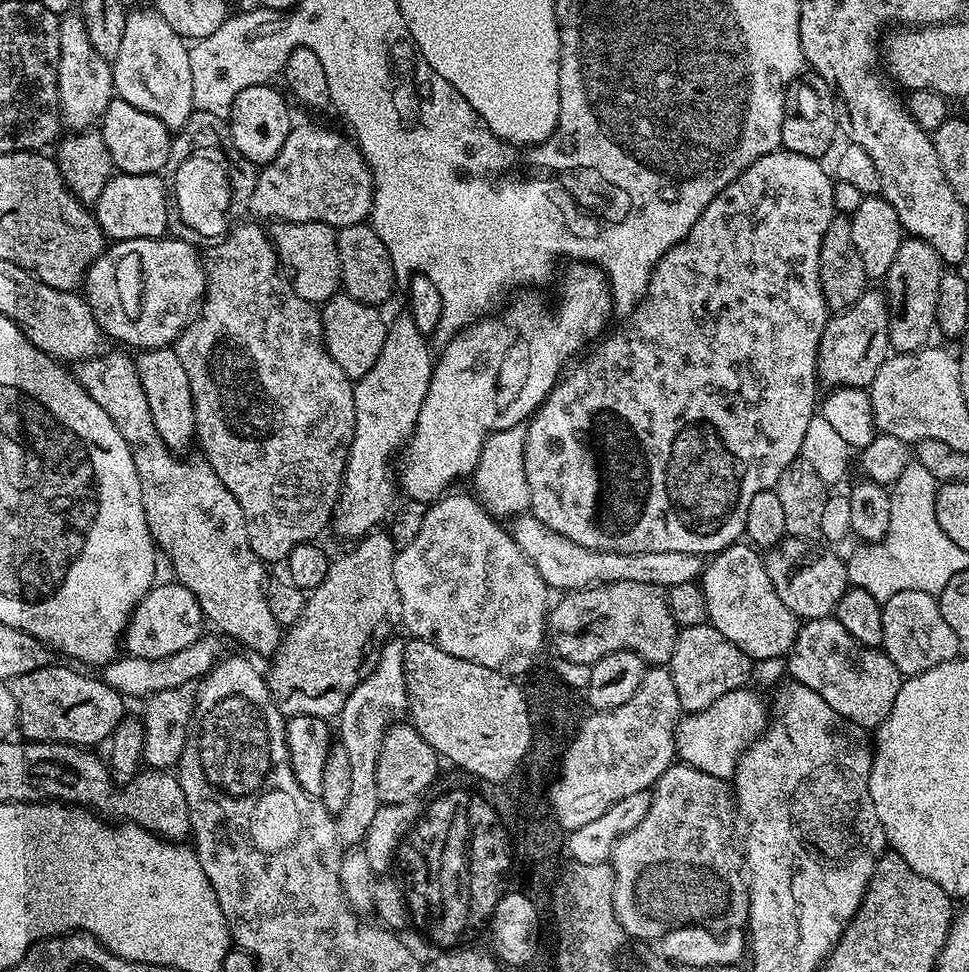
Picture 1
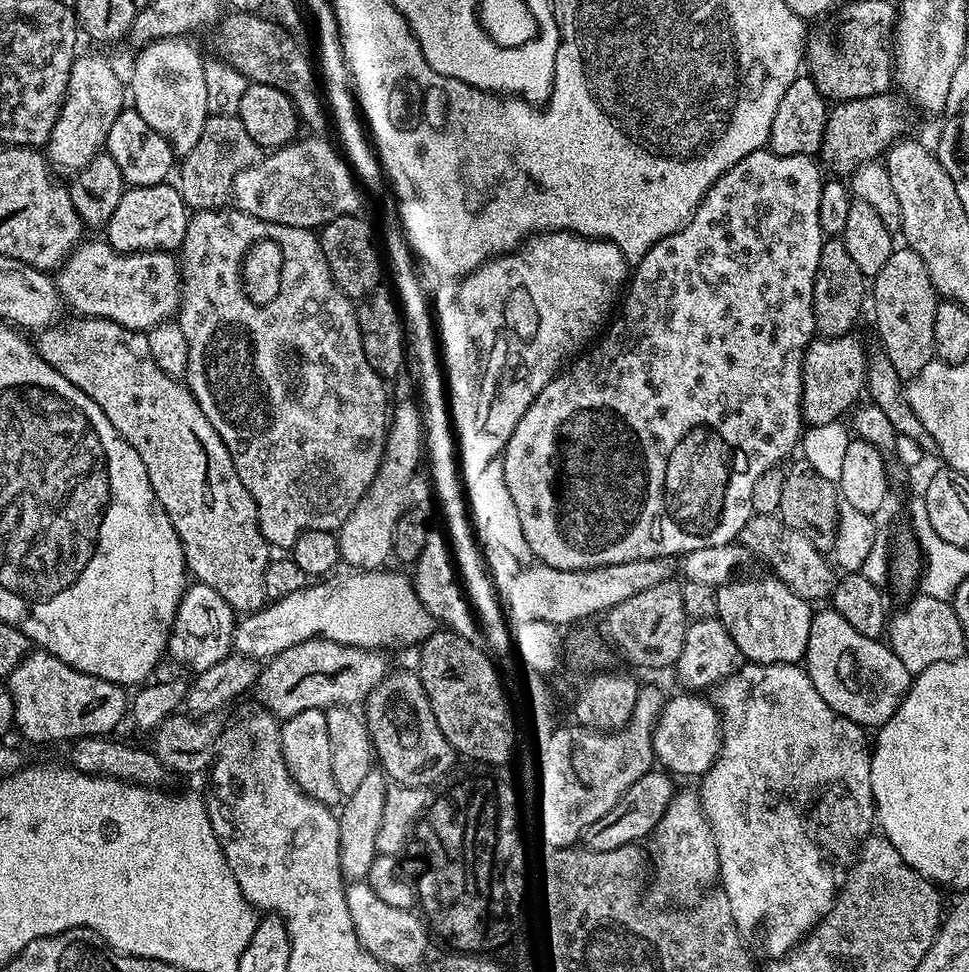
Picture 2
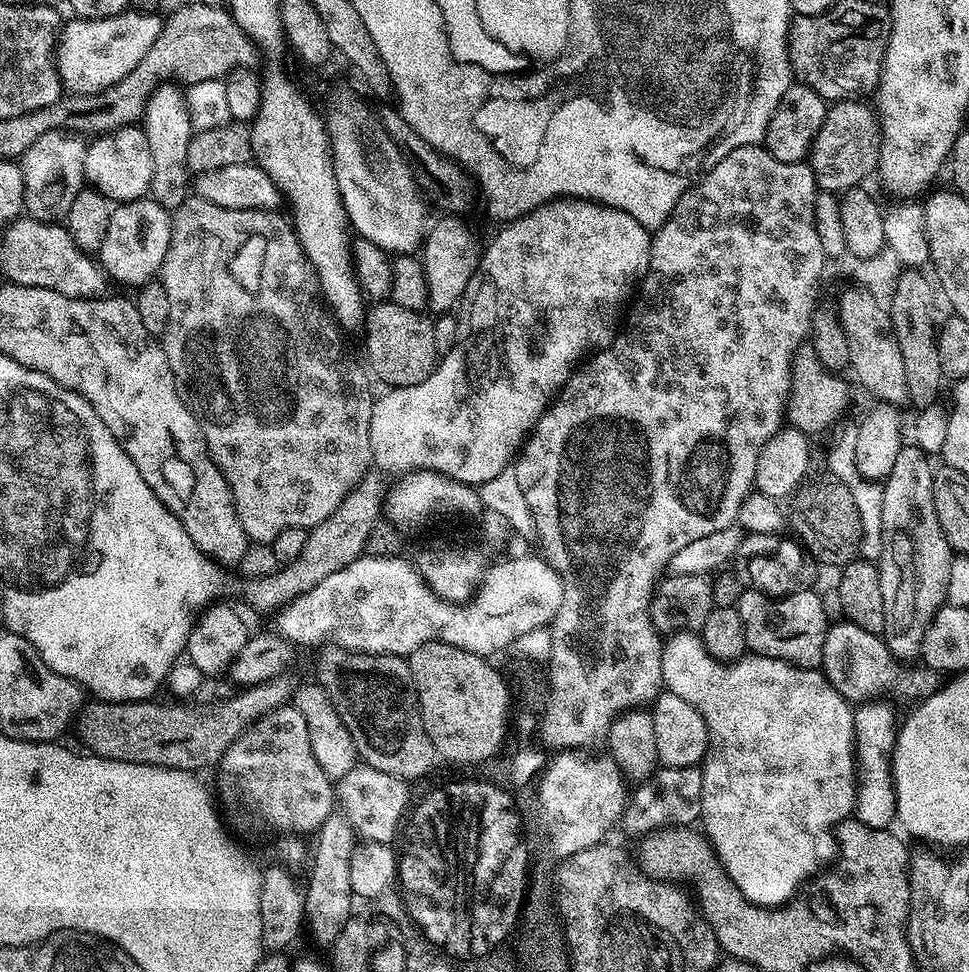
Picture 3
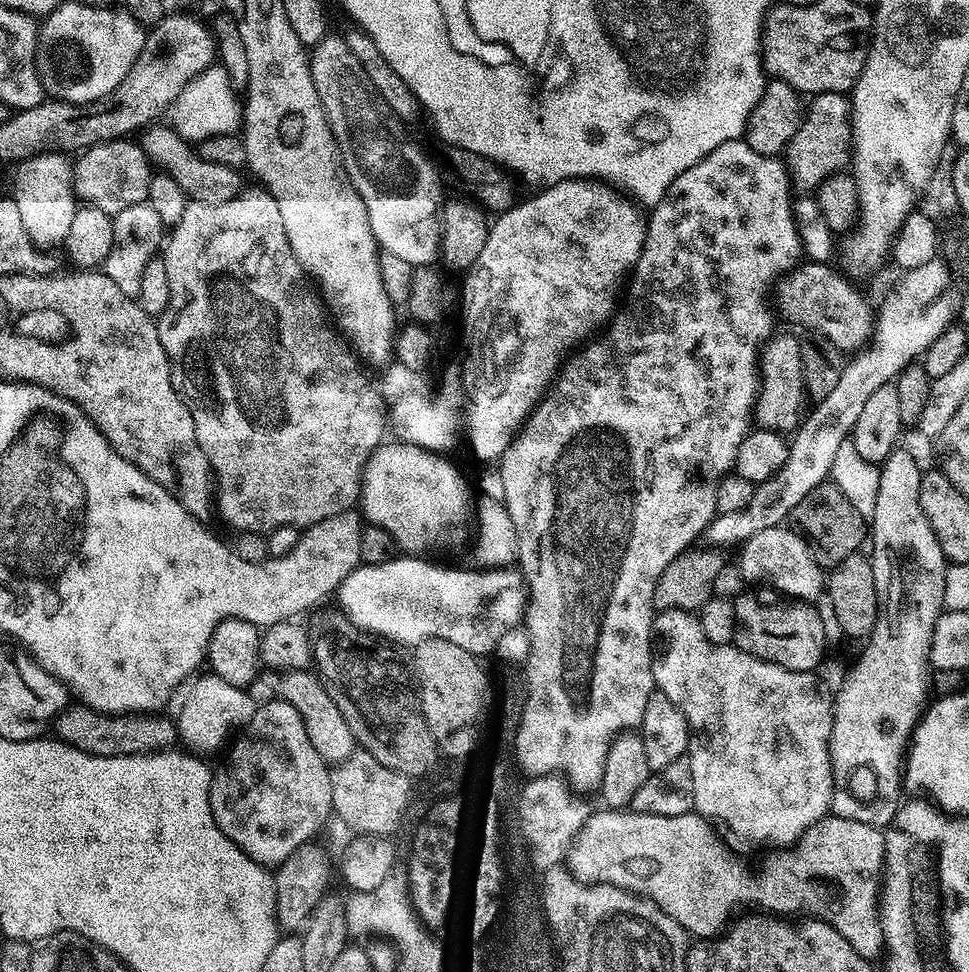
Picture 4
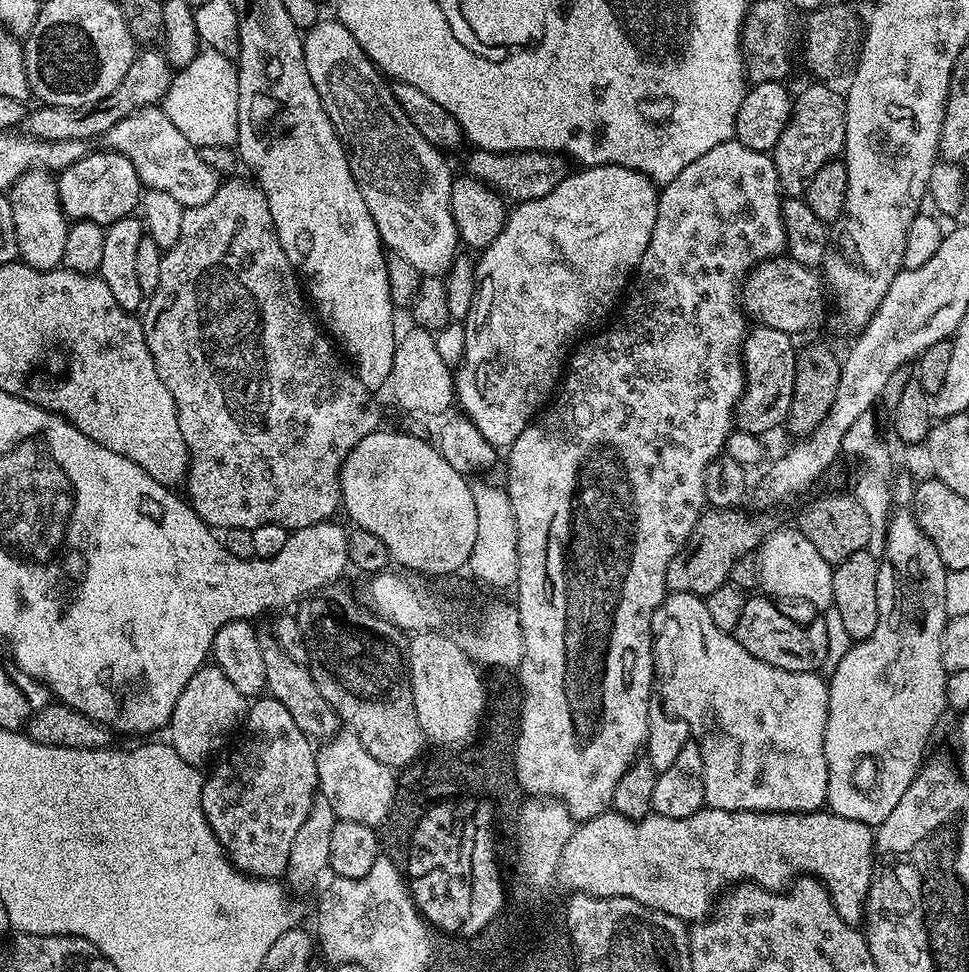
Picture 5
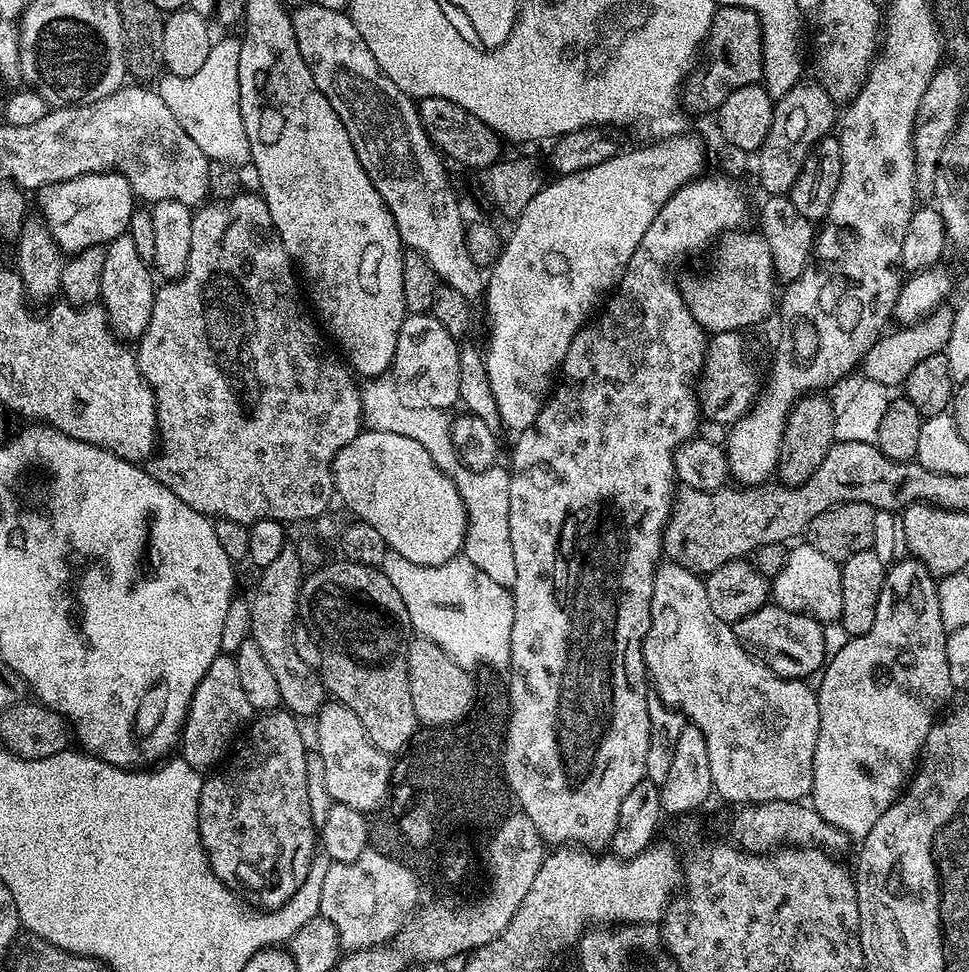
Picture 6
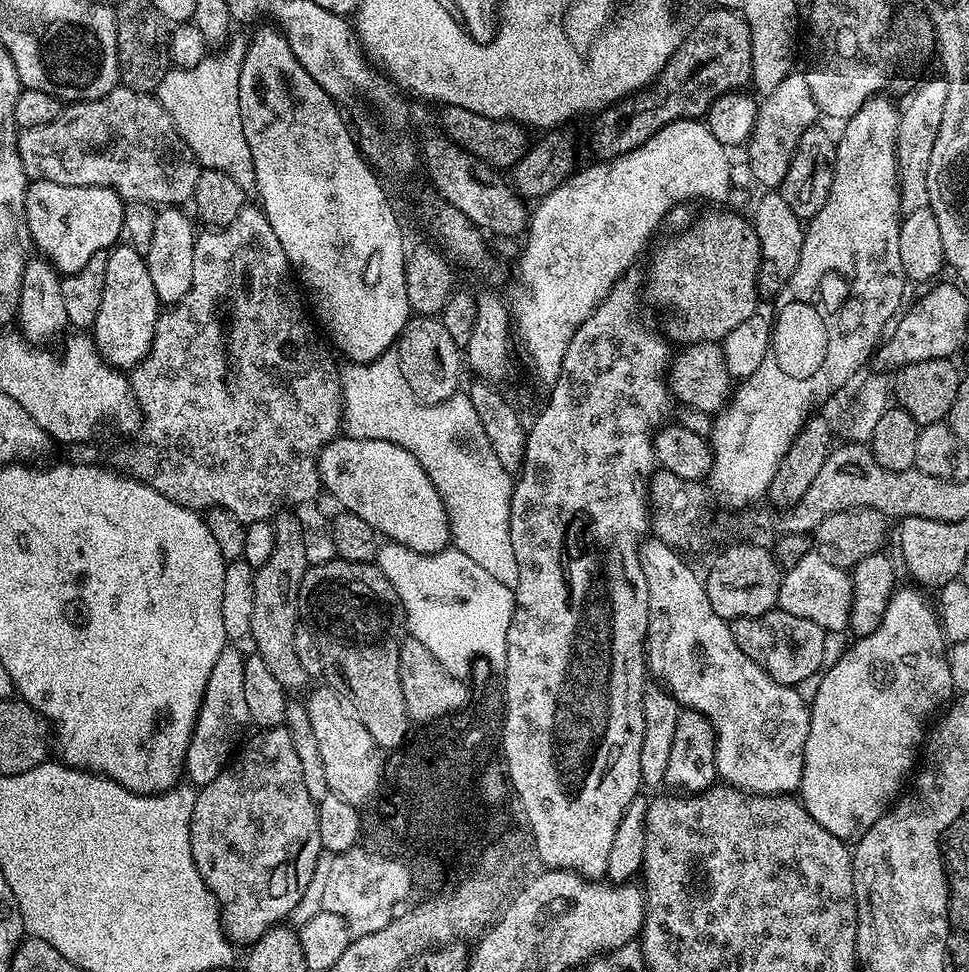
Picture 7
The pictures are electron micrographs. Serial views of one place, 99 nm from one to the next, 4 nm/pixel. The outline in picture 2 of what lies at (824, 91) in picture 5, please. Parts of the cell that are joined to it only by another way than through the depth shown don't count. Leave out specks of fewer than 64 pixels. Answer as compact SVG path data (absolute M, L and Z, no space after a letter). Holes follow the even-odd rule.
M891 91L883 92L877 96L870 98L854 98L853 100L839 101L829 111L828 121L826 122L826 130L822 138L822 146L820 147L819 155L824 156L823 163L833 168L835 175L840 178L851 177L852 173L863 164L871 164L879 161L881 157L887 153L889 147L896 143L905 135L904 132L912 124L912 112L914 108L911 103L903 95L895 94L892 96Z

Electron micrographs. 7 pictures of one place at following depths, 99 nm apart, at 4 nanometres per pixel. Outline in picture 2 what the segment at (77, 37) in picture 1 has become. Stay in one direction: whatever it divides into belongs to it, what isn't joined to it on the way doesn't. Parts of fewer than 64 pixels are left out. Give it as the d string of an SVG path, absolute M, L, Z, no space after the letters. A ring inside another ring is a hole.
M77 55L68 74L68 85L60 116L48 135L46 160L57 173L71 174L94 159L104 148L108 127L126 108L126 84L120 76L98 56Z

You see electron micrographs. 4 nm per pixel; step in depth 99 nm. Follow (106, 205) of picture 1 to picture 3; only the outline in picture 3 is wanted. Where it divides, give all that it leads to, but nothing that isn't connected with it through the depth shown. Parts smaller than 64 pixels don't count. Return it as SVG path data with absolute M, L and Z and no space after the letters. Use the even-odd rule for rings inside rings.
M151 198L120 202L110 214L110 226L106 226L106 238L98 253L98 263L109 277L122 284L143 286L159 273L164 265L166 250L172 237L172 218L169 209L163 208Z

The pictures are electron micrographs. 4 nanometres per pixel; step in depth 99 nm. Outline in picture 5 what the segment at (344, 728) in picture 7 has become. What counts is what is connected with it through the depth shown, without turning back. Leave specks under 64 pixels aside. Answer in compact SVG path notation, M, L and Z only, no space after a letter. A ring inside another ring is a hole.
M341 730L331 740L323 741L316 748L316 769L320 783L318 792L330 802L337 820L362 822L366 826L376 828L382 824L384 812L391 811L396 803L397 773L382 762L378 762L378 758L374 758L370 754L370 750L366 750L366 746L362 746L362 742L358 742L358 738L353 732Z

